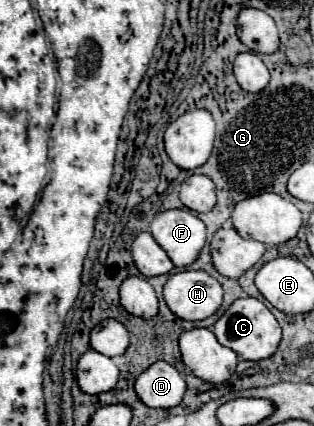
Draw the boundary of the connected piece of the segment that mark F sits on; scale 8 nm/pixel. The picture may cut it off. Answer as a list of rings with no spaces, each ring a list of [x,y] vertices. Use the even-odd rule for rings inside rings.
[[[188,210],[160,212],[150,224],[150,234],[178,268],[192,264],[206,242],[204,222]]]

